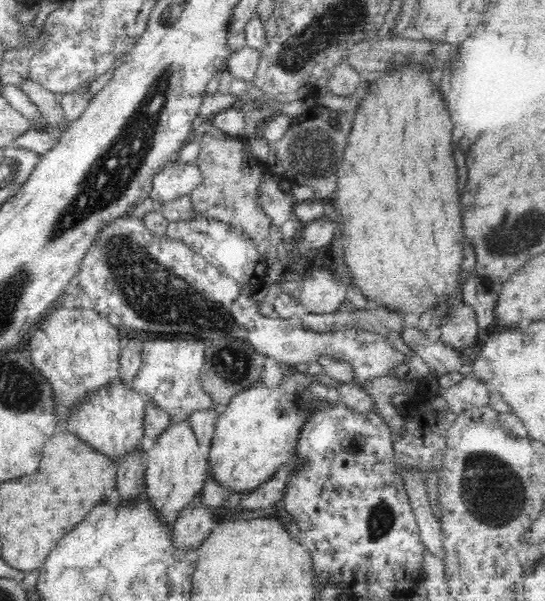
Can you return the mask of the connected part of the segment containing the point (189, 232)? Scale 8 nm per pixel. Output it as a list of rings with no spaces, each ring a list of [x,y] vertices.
[[[201,216],[198,220],[189,222],[169,222],[165,236],[181,240],[187,247],[195,250],[205,261],[212,263],[223,273],[235,279],[240,288],[243,289],[243,295],[258,295],[264,289],[268,279],[262,271],[264,259],[255,248],[253,240],[241,227],[233,227],[225,222],[216,219],[210,220],[208,217]]]

